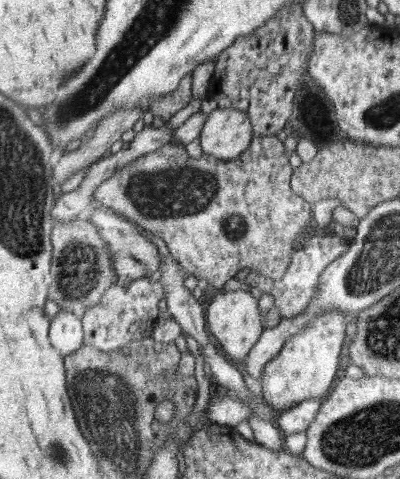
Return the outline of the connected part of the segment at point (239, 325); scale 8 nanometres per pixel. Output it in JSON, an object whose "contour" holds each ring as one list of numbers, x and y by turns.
{"contour":[[236,291,218,292,207,307,208,331,213,335,218,343,221,352,226,354,231,361,243,361,256,347,259,339,264,333,262,326,262,314,258,310,258,295,256,291]]}

